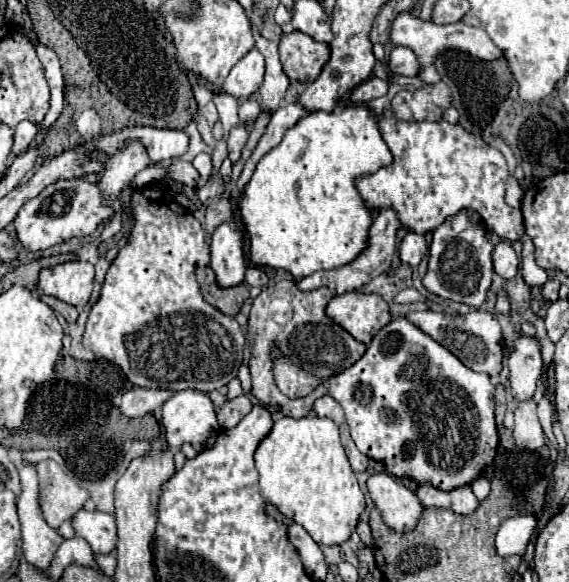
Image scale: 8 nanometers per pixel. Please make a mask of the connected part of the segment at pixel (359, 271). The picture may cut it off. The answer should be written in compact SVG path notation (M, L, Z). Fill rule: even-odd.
M381 209L375 217L375 223L371 227L371 233L369 233L369 247L351 263L339 267L339 269L329 269L329 271L317 271L305 279L301 279L297 285L303 289L303 291L313 291L313 289L319 289L319 287L329 287L333 289L337 295L341 293L347 293L347 291L355 291L359 289L361 285L369 283L373 277L385 273L389 267L391 267L391 259L393 259L393 253L395 253L395 239L397 239L397 231L401 229L401 221L397 221L397 213L395 209Z

